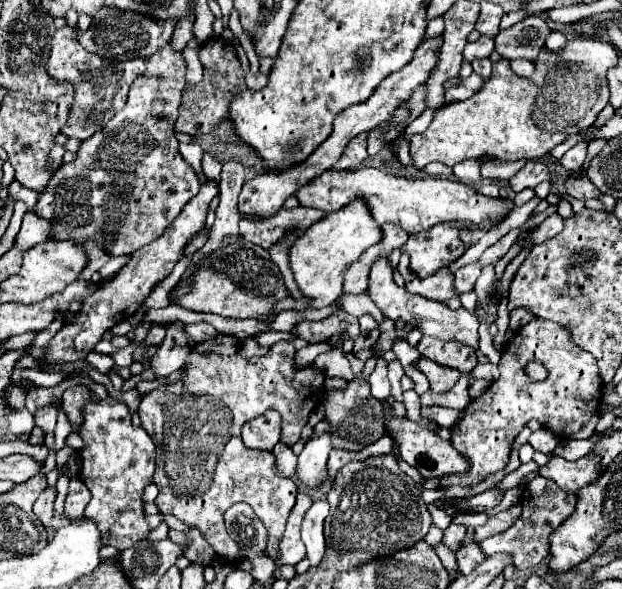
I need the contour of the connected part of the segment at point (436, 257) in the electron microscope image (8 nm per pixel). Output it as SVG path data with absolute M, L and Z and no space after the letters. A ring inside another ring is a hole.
M442 223L426 233L410 235L406 245L402 245L402 251L410 255L410 269L424 279L458 259L466 247L458 237L458 225Z

